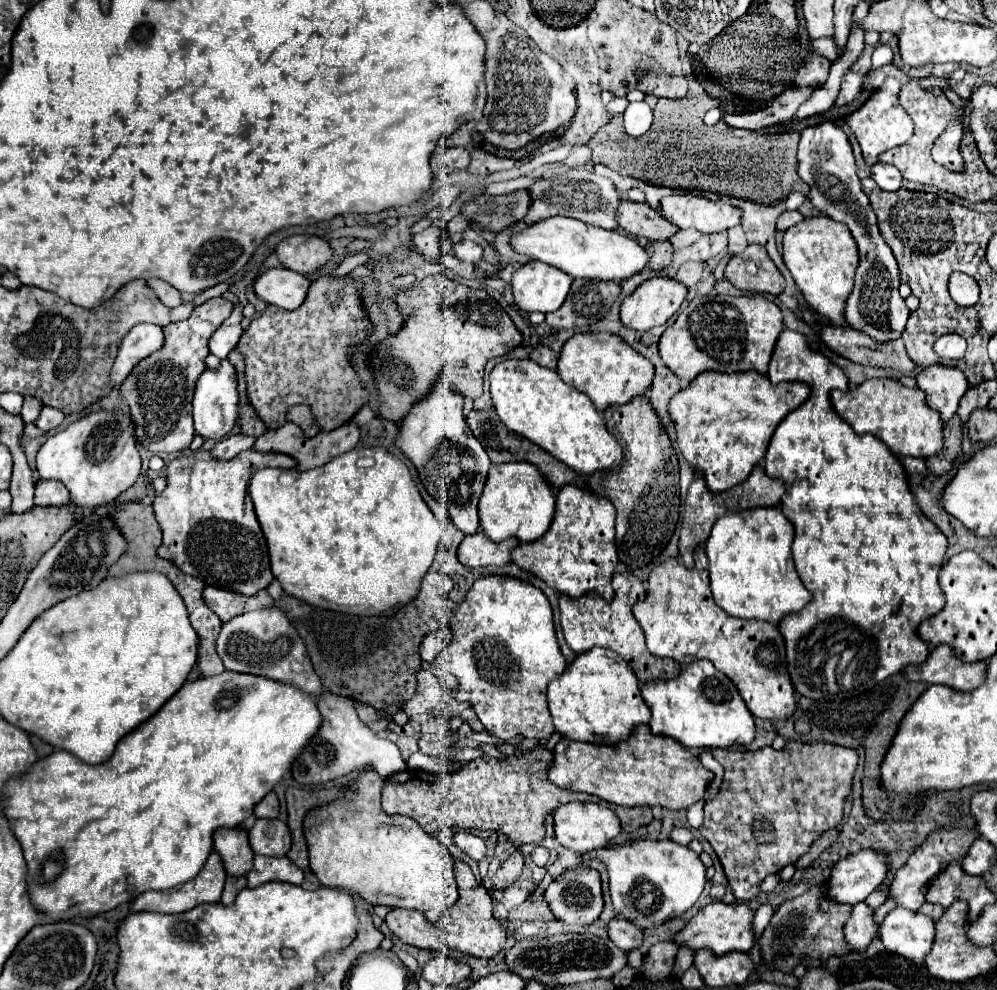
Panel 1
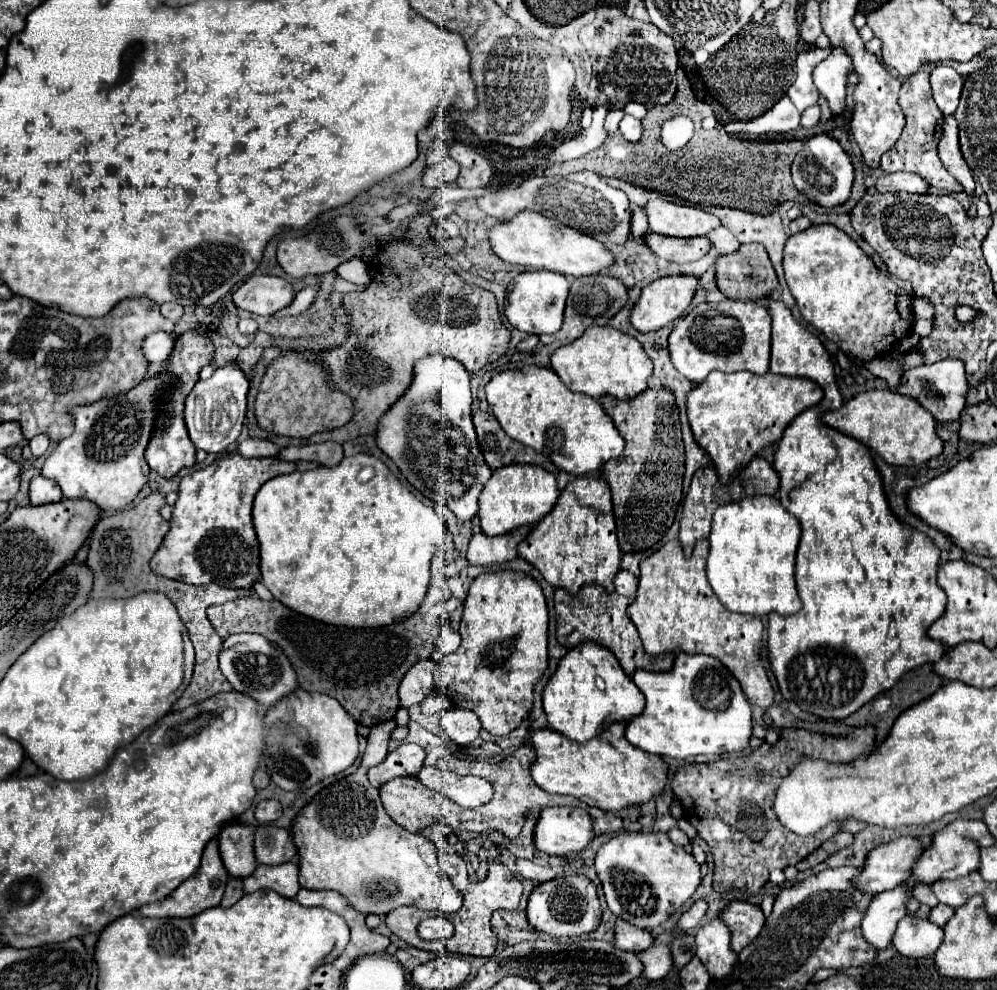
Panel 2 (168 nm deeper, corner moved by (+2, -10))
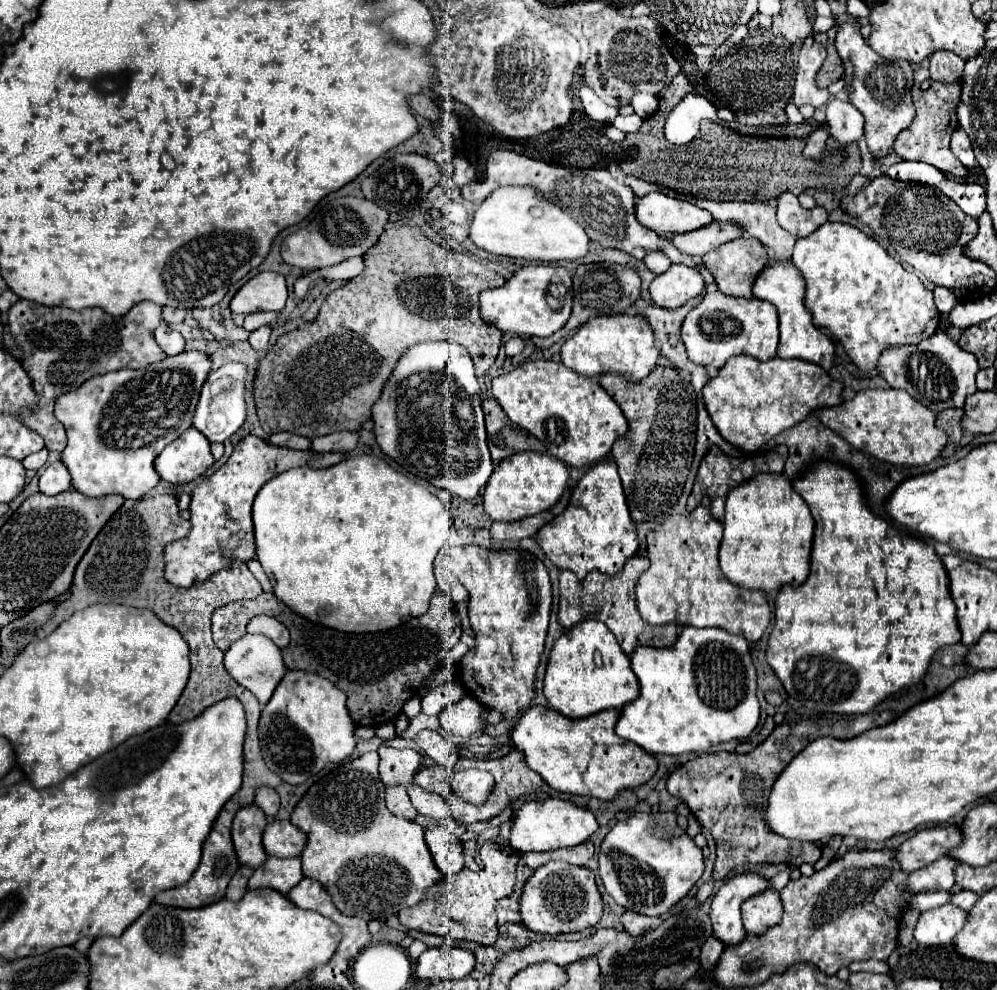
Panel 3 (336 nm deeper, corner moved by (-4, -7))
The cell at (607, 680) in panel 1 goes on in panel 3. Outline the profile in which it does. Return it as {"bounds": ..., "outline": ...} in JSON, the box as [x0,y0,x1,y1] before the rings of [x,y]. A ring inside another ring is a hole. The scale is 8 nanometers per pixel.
{"bounds":[543,621,639,719],"outline":[[[585,621],[555,641],[543,681],[543,695],[557,713],[569,719],[585,719],[605,709],[621,711],[639,697],[639,681],[629,657],[621,651],[615,635],[605,623]]]}

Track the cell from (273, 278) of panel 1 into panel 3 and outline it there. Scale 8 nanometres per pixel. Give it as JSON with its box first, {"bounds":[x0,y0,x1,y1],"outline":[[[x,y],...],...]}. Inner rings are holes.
{"bounds":[233,271,287,313],"outline":[[[261,271],[249,279],[233,297],[233,313],[255,313],[255,311],[281,311],[287,301],[285,277],[273,271]]]}

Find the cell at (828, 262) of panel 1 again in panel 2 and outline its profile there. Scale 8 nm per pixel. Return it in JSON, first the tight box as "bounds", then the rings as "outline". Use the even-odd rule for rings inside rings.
{"bounds":[783,224,913,374],"outline":[[[821,224],[789,236],[783,268],[801,318],[853,358],[851,374],[859,374],[865,362],[891,352],[901,338],[911,334],[913,294],[877,270],[873,258],[843,230]]]}

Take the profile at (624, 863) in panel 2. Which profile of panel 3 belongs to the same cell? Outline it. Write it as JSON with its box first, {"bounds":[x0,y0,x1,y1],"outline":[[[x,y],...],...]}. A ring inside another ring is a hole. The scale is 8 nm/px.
{"bounds":[599,813,705,917],"outline":[[[637,813],[627,821],[619,821],[607,833],[599,849],[599,875],[603,879],[607,893],[621,907],[647,917],[661,917],[663,913],[667,913],[677,901],[681,901],[691,891],[691,887],[701,879],[703,871],[705,867],[701,849],[683,829],[679,829],[677,817],[673,813],[655,813],[655,815]]]}

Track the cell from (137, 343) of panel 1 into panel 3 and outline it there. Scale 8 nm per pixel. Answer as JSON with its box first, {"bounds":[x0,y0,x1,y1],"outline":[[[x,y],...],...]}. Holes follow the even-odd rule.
{"bounds":[155,323,185,355],"outline":[[[161,323],[155,329],[155,341],[167,355],[177,355],[177,353],[185,351],[183,335],[179,331],[175,331],[173,327],[169,327],[167,323]]]}

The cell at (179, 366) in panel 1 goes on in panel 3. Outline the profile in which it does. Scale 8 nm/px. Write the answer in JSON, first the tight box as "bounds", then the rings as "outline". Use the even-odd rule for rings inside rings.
{"bounds":[155,427,213,485],"outline":[[[189,427],[179,439],[169,443],[155,459],[155,469],[161,479],[181,485],[197,479],[213,465],[209,441],[197,429]]]}

